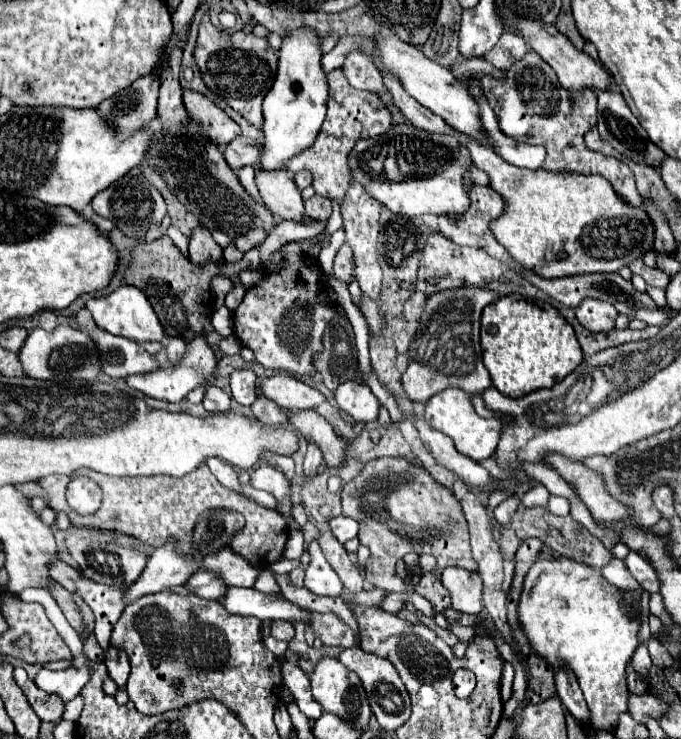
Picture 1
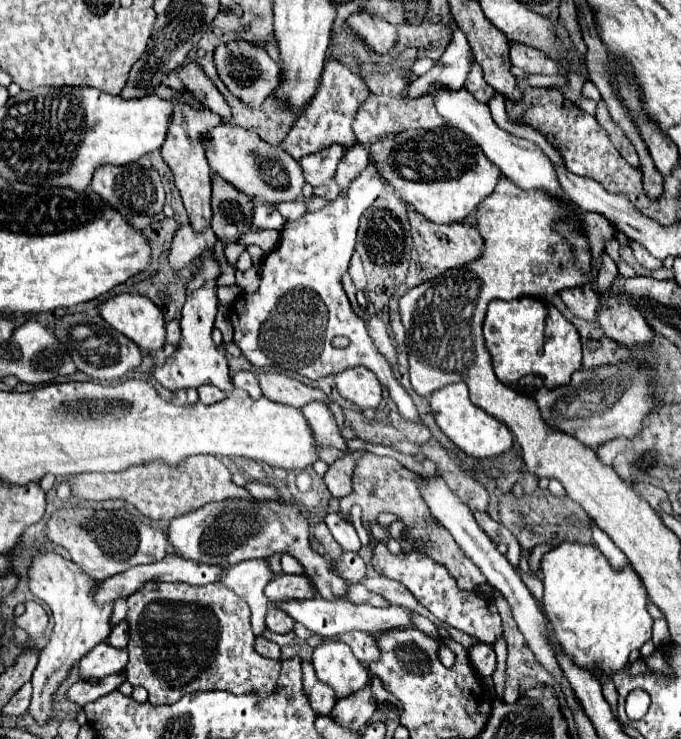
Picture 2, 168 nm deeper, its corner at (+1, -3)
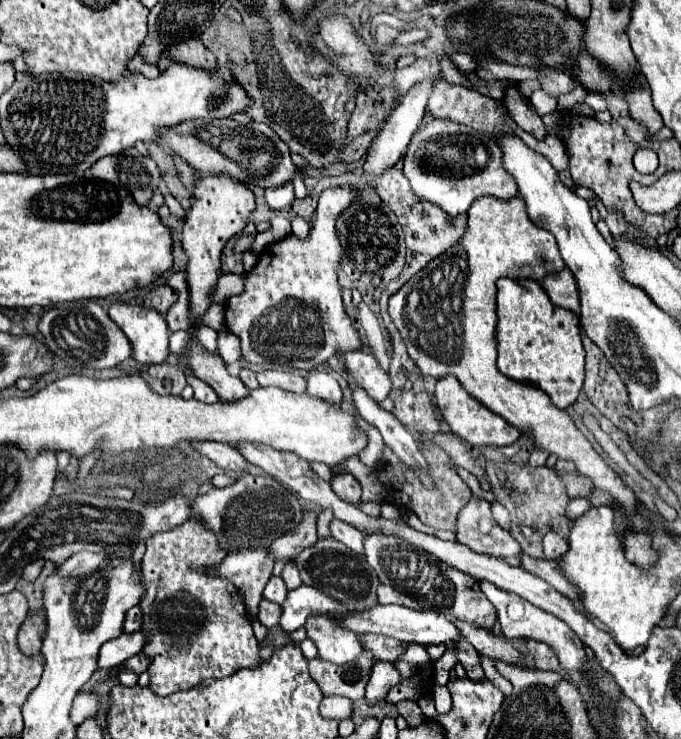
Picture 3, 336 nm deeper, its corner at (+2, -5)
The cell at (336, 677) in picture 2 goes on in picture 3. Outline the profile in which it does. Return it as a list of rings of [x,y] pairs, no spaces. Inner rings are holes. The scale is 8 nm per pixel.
[[[331,613],[311,615],[305,623],[307,637],[315,641],[319,649],[319,657],[337,665],[353,663],[363,651],[359,643],[359,635],[353,631],[343,631],[343,627],[335,627],[331,623]]]

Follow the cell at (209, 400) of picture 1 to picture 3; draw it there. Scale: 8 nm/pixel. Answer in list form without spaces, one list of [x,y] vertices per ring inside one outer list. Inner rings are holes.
[[[187,375],[187,383],[195,389],[195,399],[205,401],[205,403],[215,403],[215,401],[219,401],[219,399],[217,399],[217,393],[215,393],[205,381],[197,379],[195,375]]]

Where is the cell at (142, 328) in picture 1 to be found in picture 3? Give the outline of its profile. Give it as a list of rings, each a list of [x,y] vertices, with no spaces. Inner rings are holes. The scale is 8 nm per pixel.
[[[113,303],[109,317],[129,337],[133,359],[141,365],[163,363],[169,355],[169,327],[163,315],[131,303]]]

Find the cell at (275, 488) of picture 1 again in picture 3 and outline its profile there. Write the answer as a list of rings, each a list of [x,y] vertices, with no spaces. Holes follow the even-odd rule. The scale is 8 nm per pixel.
[[[207,441],[207,443],[189,443],[189,445],[193,449],[197,449],[201,455],[209,457],[213,463],[217,463],[225,471],[233,471],[237,475],[247,471],[247,461],[243,459],[243,455],[235,447],[231,447],[227,443]]]

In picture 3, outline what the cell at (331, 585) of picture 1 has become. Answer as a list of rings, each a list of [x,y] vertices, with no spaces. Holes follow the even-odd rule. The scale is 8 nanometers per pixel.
[[[271,575],[271,579],[267,581],[267,585],[263,589],[263,597],[269,599],[269,601],[273,601],[273,603],[279,603],[281,605],[285,601],[285,595],[287,595],[287,589],[285,589],[283,579]]]

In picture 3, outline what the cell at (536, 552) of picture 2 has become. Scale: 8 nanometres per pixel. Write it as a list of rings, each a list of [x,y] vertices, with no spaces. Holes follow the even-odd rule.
[[[551,531],[543,537],[543,547],[545,547],[545,559],[557,559],[557,557],[567,553],[569,541]]]

